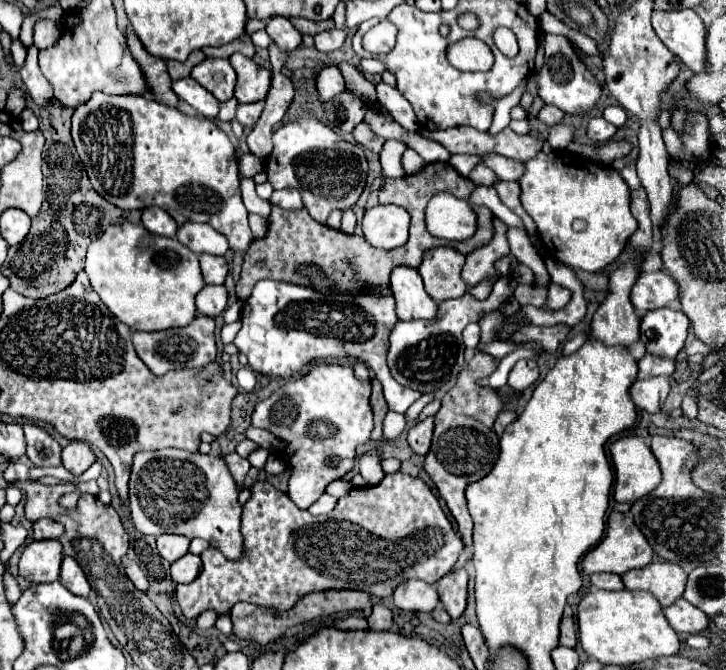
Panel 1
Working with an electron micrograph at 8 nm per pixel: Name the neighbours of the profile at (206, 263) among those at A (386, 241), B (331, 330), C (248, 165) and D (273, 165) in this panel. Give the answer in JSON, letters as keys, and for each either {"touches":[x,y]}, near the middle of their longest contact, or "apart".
{"A":"apart","B":"apart","C":"apart","D":"apart"}

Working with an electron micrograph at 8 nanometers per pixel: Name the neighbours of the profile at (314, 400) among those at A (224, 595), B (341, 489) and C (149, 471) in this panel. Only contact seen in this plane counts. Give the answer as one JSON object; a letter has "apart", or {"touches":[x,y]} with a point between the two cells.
{"A":{"touches":[295,503]},"B":{"touches":[331,482]},"C":"apart"}

